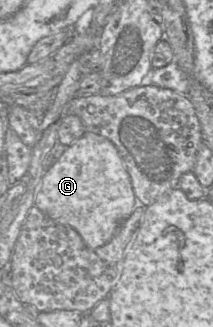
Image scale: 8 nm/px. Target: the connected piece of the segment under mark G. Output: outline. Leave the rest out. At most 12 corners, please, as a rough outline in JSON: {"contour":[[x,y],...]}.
{"contour":[[86,132],[34,205],[88,248],[139,204],[116,146]]}

